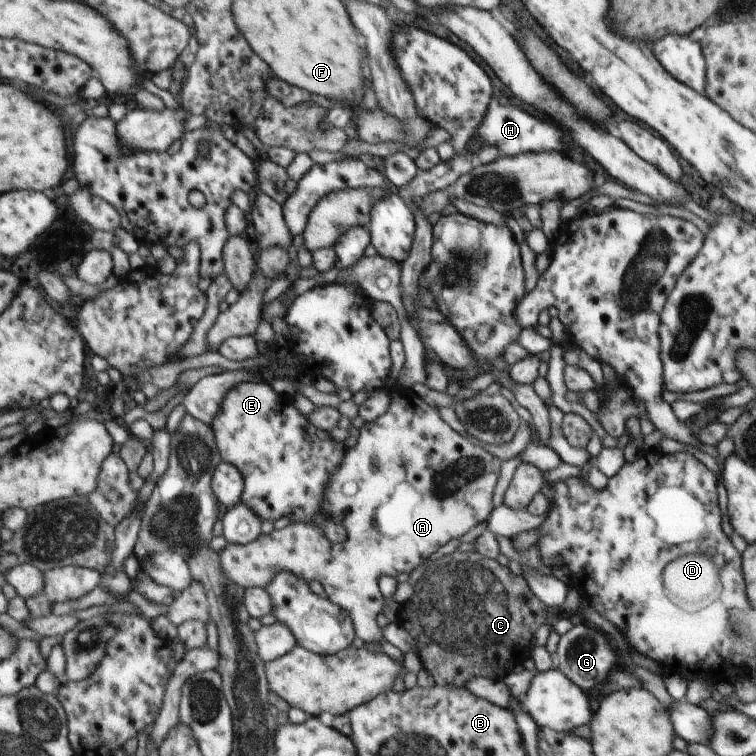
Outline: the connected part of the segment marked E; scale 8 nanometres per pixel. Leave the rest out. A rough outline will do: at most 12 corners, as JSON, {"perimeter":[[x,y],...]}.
{"perimeter":[[237,383],[211,421],[261,522],[314,523],[343,444],[269,384]]}

